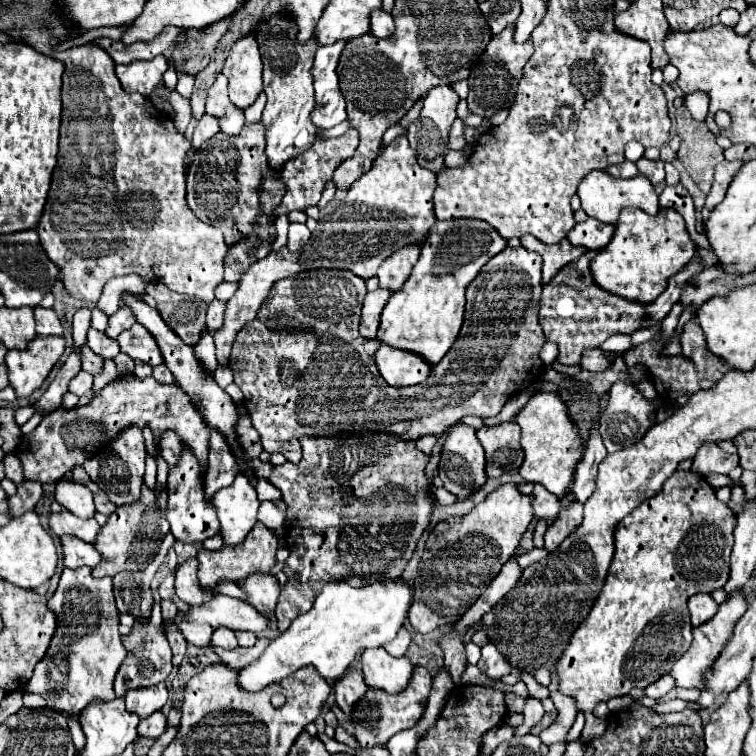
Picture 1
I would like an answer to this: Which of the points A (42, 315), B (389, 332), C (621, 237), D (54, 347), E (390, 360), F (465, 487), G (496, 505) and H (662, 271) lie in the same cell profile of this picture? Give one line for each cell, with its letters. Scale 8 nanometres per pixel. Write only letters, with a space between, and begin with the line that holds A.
A
B
C H
D
E
F
G

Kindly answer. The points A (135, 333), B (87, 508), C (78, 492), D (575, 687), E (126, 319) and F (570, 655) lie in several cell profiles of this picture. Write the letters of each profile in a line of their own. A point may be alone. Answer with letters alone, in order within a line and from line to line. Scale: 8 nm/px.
A
B C
D F
E

